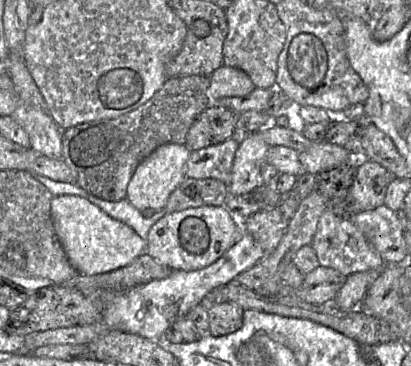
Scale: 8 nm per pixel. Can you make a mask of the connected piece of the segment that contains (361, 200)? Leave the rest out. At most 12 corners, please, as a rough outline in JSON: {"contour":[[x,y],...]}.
{"contour":[[359,159],[349,194],[358,210],[384,205],[394,175]]}

